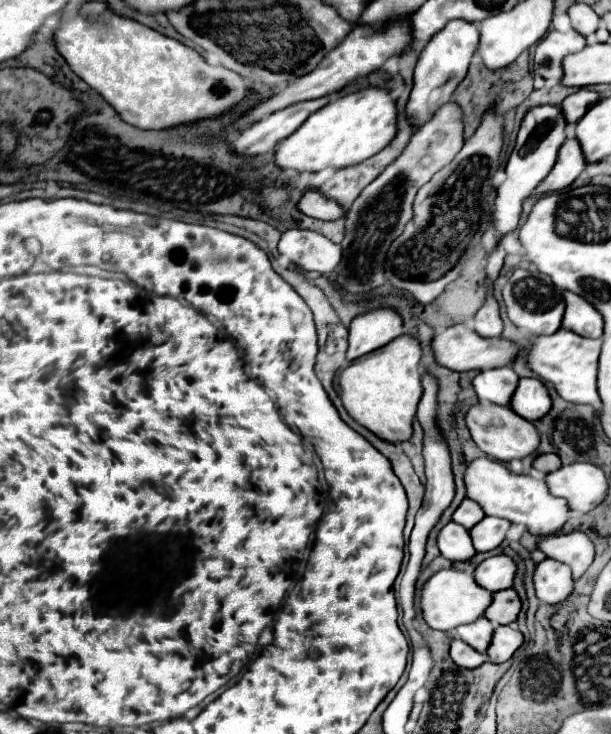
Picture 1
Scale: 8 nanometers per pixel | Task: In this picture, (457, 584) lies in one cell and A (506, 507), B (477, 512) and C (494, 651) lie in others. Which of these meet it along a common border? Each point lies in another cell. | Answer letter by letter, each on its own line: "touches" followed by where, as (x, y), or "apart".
A: apart
B: apart
C: apart

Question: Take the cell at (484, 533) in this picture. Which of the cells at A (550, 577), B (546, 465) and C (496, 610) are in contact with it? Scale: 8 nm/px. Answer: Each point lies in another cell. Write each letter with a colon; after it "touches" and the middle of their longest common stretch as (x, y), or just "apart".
A: apart
B: apart
C: apart

